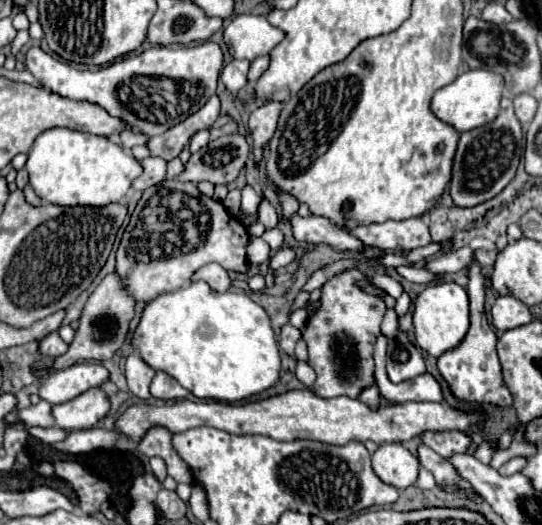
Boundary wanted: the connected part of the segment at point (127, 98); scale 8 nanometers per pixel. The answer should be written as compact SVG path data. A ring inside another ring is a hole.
M205 41L205 43L199 43L195 47L159 47L157 45L157 47L151 47L151 49L135 55L135 57L125 57L125 59L111 63L109 67L101 67L99 71L77 71L77 69L69 67L67 63L53 59L41 47L31 47L25 53L25 67L35 75L35 79L41 81L43 87L51 89L53 93L59 93L61 97L75 99L75 101L97 103L109 115L127 121L133 129L141 129L149 137L155 137L155 135L165 133L167 129L171 129L181 119L189 117L191 113L199 111L207 103L207 99L211 95L215 95L217 81L219 81L219 75L223 69L223 51L213 41ZM139 75L147 77L147 81L141 85L139 85Z

